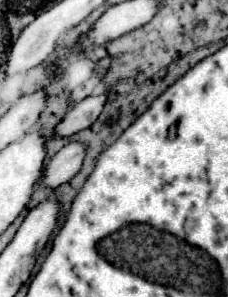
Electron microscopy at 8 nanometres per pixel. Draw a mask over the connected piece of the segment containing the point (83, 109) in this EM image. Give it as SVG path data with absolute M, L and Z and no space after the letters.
M102 92L98 96L88 96L82 102L74 104L74 108L68 112L68 116L58 124L56 134L58 136L70 136L78 130L88 128L100 116L104 104L106 104L106 92Z

